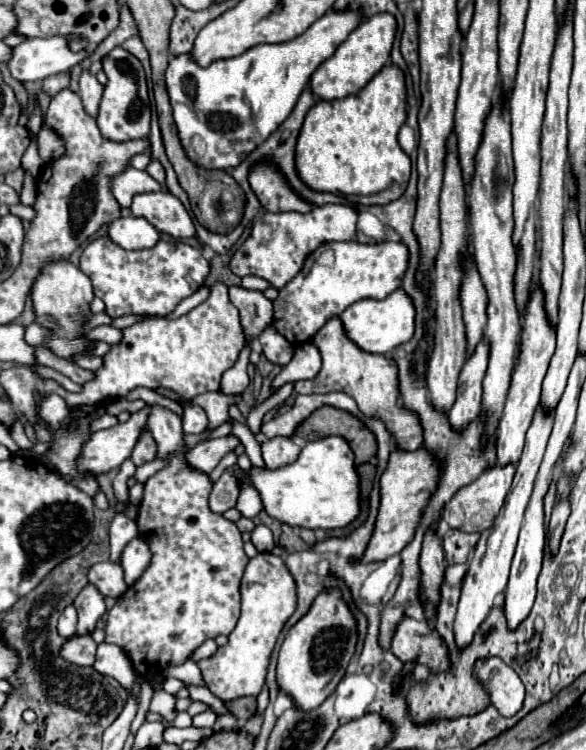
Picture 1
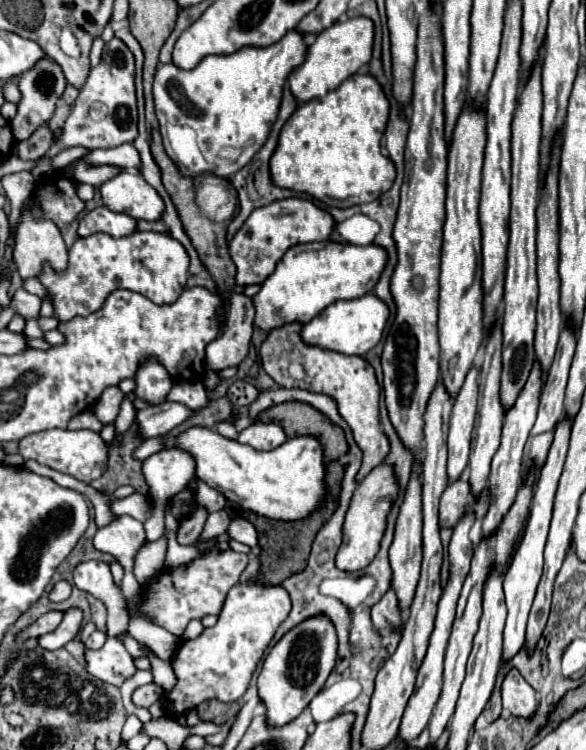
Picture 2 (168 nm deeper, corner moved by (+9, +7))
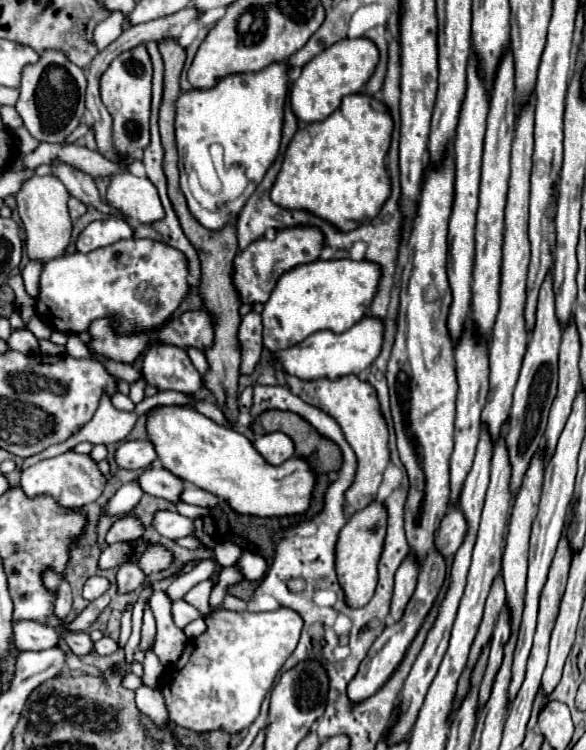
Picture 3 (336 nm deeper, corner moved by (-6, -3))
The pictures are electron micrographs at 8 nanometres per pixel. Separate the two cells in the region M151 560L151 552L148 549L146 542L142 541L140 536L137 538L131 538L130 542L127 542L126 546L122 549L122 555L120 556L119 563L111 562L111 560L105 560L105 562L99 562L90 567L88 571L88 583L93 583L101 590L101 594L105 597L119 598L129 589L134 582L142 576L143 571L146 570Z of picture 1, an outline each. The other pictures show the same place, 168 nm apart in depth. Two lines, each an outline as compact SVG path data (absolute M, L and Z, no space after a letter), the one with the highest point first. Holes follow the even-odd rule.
M140 536L131 538L122 549L119 564L122 565L124 581L128 587L142 576L151 560L151 552Z
M111 560L99 562L90 567L88 571L88 583L93 583L101 590L105 597L119 598L129 589L124 581L122 565Z

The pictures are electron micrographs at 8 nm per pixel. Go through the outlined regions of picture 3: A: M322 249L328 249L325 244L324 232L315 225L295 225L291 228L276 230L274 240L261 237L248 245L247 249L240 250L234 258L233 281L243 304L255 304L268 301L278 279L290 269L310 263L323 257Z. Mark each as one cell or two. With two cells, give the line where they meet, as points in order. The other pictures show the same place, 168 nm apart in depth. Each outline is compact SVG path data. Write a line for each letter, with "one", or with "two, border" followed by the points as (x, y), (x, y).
A: one

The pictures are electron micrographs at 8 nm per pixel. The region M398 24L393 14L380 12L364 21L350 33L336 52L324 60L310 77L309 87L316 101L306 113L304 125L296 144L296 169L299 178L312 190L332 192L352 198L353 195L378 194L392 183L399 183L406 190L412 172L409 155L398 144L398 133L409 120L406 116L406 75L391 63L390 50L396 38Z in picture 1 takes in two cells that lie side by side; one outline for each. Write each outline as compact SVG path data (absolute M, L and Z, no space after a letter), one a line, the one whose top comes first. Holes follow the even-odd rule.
M380 12L364 21L350 33L345 42L342 42L336 52L324 60L310 77L309 87L316 99L337 100L360 92L371 78L391 61L390 50L396 38L398 24L393 14Z
M389 62L357 94L337 100L316 99L306 113L296 144L299 178L312 190L349 199L353 195L378 194L396 182L406 190L412 162L398 144L398 133L409 120L406 98L406 75Z

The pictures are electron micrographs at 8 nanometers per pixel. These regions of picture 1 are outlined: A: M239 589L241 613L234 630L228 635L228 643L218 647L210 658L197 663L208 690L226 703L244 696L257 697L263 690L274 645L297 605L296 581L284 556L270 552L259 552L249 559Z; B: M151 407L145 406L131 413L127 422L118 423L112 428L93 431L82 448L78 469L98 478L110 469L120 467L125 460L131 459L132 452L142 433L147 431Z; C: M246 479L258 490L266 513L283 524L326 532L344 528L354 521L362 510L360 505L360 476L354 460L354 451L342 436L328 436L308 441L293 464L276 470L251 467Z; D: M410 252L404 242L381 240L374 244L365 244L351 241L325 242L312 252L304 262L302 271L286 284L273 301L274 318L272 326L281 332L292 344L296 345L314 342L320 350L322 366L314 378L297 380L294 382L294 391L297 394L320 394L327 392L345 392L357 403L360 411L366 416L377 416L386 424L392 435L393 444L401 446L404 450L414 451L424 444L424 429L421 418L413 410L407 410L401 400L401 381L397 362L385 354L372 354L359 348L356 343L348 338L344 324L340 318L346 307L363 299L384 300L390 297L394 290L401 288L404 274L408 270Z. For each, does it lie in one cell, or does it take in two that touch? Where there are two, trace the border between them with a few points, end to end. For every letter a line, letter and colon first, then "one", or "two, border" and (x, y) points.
A: one
B: one
C: one
D: two, border (339, 316), (334, 315), (311, 340)

